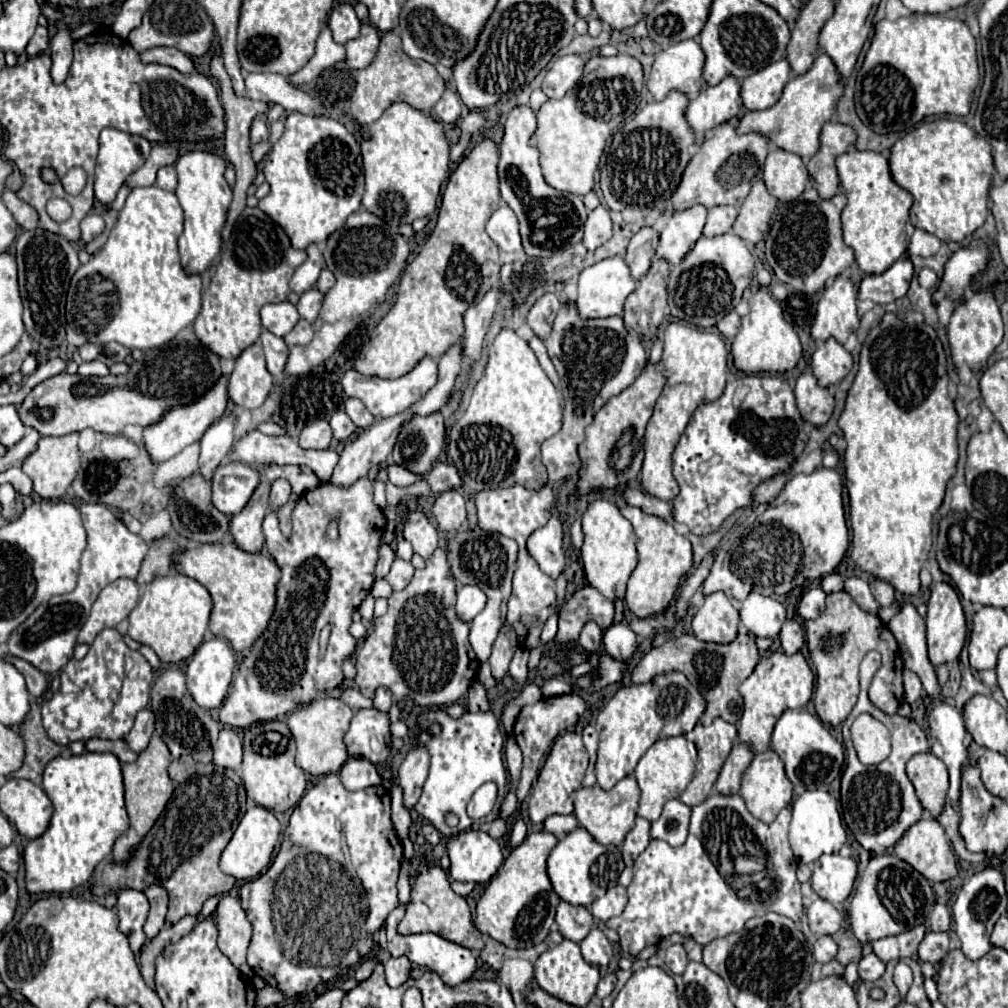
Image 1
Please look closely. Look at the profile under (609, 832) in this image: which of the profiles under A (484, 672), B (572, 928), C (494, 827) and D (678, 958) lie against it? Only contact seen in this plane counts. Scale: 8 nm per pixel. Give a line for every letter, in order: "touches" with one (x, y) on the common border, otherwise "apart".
A: apart
B: apart
C: apart
D: apart

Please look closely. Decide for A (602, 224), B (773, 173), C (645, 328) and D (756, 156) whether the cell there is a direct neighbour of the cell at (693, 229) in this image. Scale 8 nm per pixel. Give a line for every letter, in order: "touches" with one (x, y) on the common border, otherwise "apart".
A: apart
B: apart
C: touches (665, 260)
D: touches (688, 208)

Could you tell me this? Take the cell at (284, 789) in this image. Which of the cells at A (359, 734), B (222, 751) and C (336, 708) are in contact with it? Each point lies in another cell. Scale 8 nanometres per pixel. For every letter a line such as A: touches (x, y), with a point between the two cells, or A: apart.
A: apart
B: touches (242, 753)
C: touches (295, 750)

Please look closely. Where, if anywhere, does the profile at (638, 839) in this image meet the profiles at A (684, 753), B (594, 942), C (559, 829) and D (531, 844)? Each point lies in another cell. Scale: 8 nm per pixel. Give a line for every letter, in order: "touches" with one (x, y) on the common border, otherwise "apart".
A: touches (644, 818)
B: apart
C: apart
D: apart

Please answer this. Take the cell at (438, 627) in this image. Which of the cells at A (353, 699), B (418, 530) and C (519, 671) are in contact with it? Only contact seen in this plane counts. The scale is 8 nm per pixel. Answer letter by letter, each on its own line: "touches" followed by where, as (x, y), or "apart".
A: touches (362, 692)
B: touches (433, 551)
C: apart

